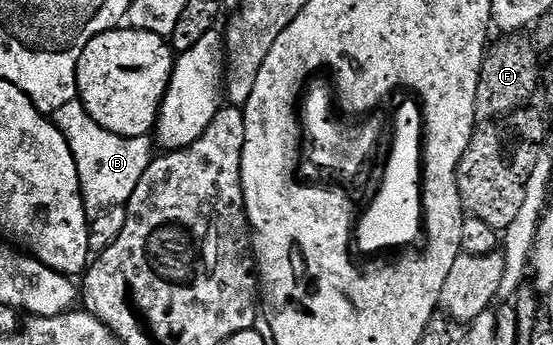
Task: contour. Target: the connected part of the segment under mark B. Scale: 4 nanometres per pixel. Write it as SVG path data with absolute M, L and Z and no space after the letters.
M79 98L62 105L62 109L56 111L54 122L62 137L66 137L66 145L70 145L88 216L95 217L106 213L106 209L127 205L134 189L138 189L138 181L142 181L142 173L146 173L146 169L152 164L153 140L148 137L123 139L102 129L102 125L98 125L98 121L94 121L94 117L86 113Z

